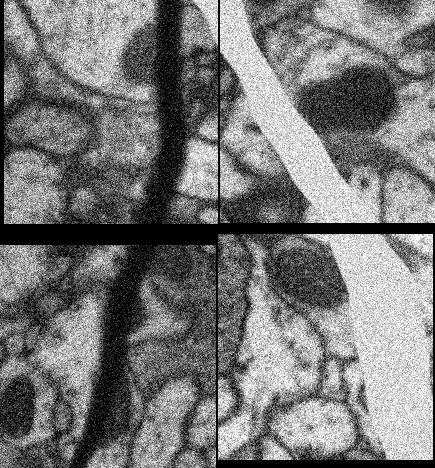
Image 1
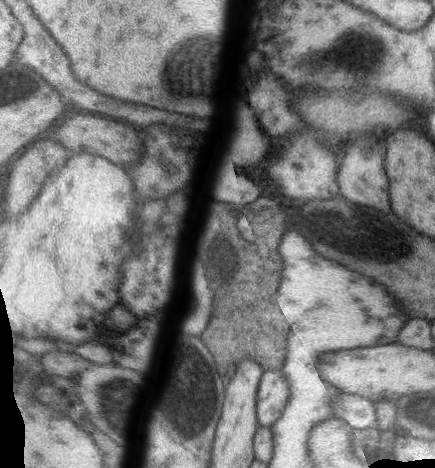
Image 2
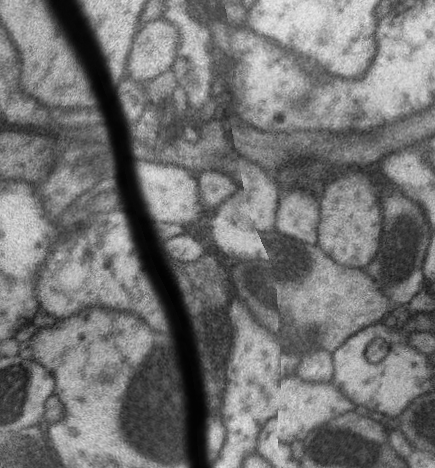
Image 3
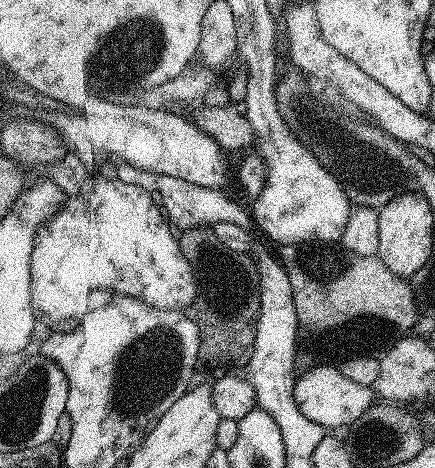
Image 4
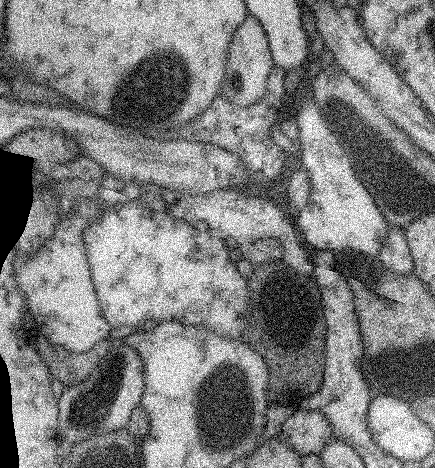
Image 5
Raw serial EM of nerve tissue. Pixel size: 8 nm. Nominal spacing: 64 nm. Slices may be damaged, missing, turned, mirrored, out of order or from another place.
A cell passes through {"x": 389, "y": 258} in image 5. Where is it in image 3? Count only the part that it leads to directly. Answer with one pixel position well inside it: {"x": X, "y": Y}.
{"x": 298, "y": 215}

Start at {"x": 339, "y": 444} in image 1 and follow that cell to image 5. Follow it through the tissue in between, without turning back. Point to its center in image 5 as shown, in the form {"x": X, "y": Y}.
{"x": 393, "y": 427}

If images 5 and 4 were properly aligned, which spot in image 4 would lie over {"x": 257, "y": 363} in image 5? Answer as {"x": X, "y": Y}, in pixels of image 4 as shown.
{"x": 190, "y": 331}

